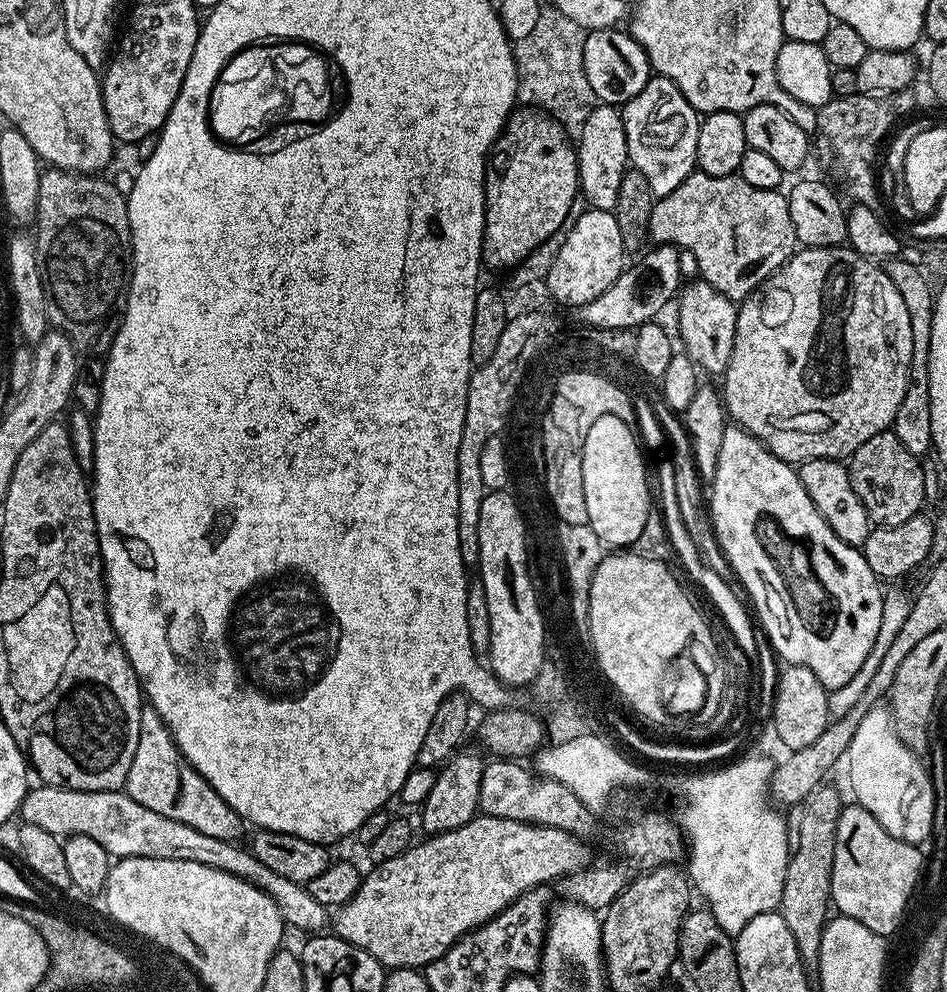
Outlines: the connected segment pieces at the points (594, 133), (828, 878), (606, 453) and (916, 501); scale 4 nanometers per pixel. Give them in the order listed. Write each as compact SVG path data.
M600 104L592 109L578 129L580 144L576 148L576 164L580 167L579 191L588 201L589 208L613 211L618 202L618 190L624 173L630 167L623 115L611 104Z
M828 787L816 788L803 803L805 810L799 830L798 848L791 850L778 909L786 926L790 926L790 934L794 934L794 942L798 946L798 954L802 958L805 969L812 974L820 971L822 934L825 924L830 919L834 842L838 834L838 818L842 807L839 794Z
M603 416L590 426L590 434L586 434L586 446L582 450L582 466L578 473L579 487L586 494L586 514L588 525L602 538L606 546L613 544L613 549L624 550L635 545L642 534L642 526L646 526L646 518L650 511L648 505L648 472L644 469L644 456L640 453L640 444L632 433L633 425L617 416Z
M891 430L879 432L858 450L854 450L847 457L848 473L850 474L850 486L854 486L854 494L866 506L866 514L873 525L889 528L890 526L902 526L902 522L910 522L910 518L921 515L924 504L924 468L921 461Z

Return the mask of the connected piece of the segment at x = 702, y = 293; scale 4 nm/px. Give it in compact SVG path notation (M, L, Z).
M696 278L681 287L675 308L676 316L680 319L680 340L684 343L683 351L696 363L697 369L705 373L725 372L730 362L730 354L734 350L737 305L721 292L713 290L702 278Z

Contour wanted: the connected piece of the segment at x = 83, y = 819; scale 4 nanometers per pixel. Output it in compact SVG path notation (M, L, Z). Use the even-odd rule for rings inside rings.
M52 784L29 787L20 803L19 819L26 824L42 826L42 830L50 830L50 834L61 838L86 834L86 838L94 838L98 846L107 850L109 857L123 858L170 858L178 862L202 862L202 866L214 866L214 870L226 870L226 874L234 874L234 878L242 878L258 890L262 890L278 906L280 916L285 925L301 928L304 934L316 934L326 924L326 909L314 898L310 898L307 887L290 882L290 878L282 878L282 874L274 874L243 843L209 838L194 830L194 826L186 826L186 822L174 822L174 818L165 818L154 810L146 810L142 802L134 802L127 791L118 792L83 792L69 788L56 788Z

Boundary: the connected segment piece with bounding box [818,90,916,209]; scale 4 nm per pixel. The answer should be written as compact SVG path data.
M907 90L889 96L857 94L835 97L819 109L819 135L824 135L825 142L832 147L832 152L836 155L836 168L845 176L844 188L853 196L851 199L855 203L867 208L881 207L880 200L876 197L876 168L872 165L876 160L876 147L885 143L886 137L893 131L892 123L915 106L914 93L915 91Z

